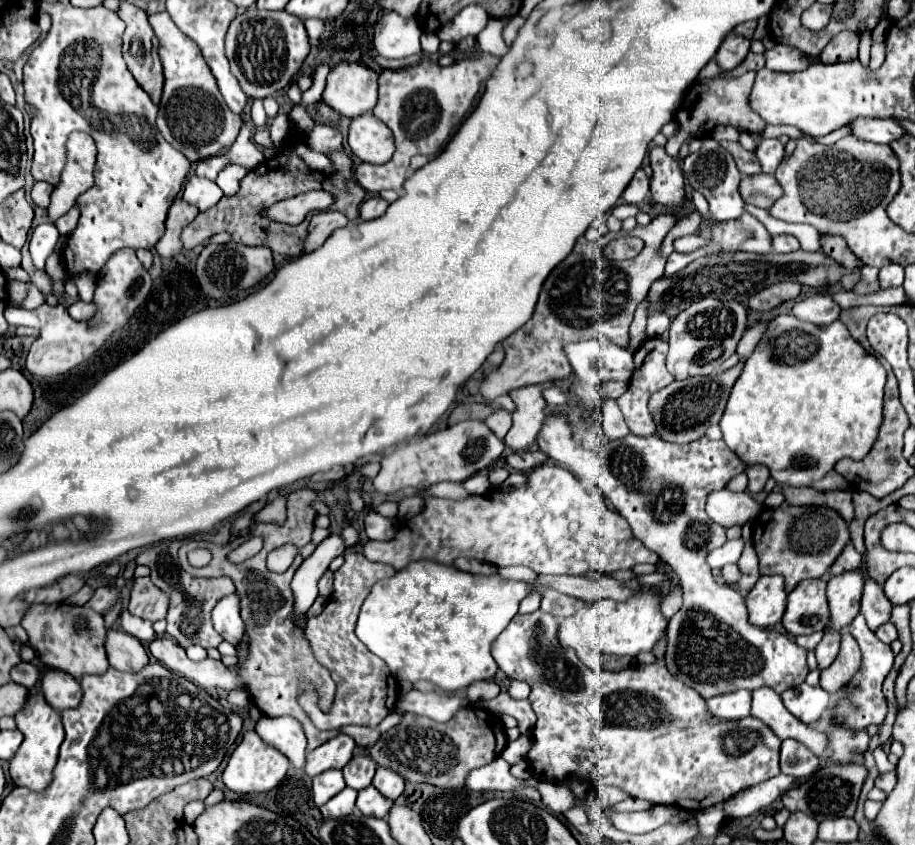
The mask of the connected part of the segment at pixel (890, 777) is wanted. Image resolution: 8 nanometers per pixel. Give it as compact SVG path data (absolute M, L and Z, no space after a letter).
M889 771L889 773L881 773L877 779L875 779L875 787L883 789L885 793L889 793L897 783L897 773L895 771Z

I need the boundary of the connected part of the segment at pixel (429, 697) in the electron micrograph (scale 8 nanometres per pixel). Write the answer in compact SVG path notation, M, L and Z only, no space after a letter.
M411 689L407 695L401 695L397 701L397 707L415 713L415 715L425 715L435 721L449 721L457 709L461 709L467 703L463 697L445 697L437 693L423 693L417 689Z

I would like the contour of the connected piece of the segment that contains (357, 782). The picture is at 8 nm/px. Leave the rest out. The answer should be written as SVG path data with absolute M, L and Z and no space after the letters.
M357 755L357 757L353 757L353 759L345 765L345 769L343 769L347 787L357 789L357 791L369 787L371 781L373 781L375 769L377 769L377 765L375 765L373 759L369 759L367 755Z

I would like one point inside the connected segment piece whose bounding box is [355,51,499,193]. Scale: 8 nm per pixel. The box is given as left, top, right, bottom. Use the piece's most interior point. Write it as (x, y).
(423, 105)

